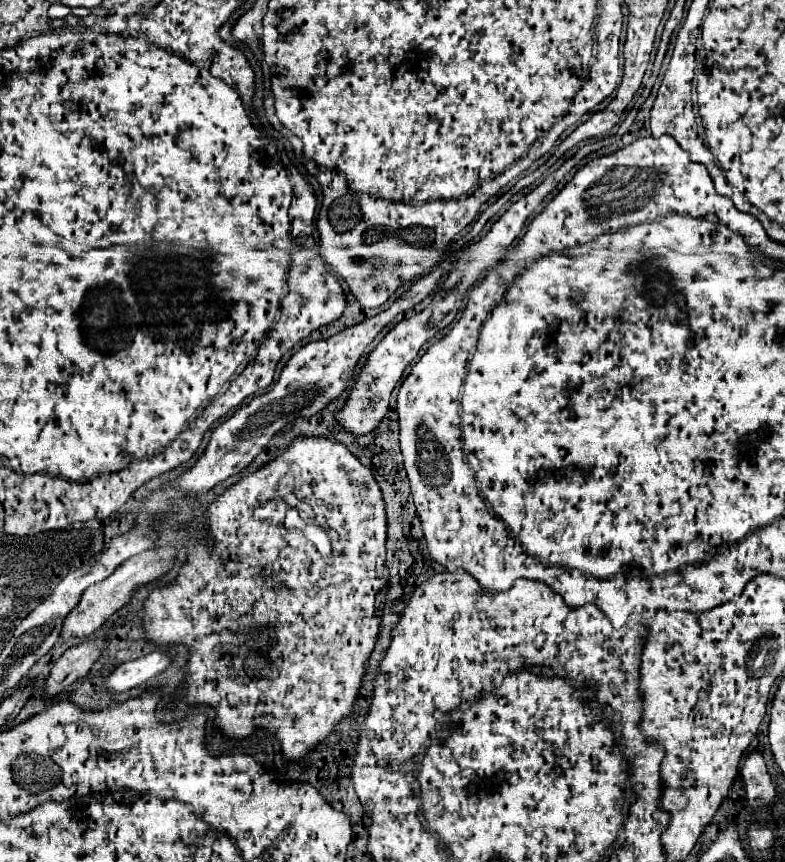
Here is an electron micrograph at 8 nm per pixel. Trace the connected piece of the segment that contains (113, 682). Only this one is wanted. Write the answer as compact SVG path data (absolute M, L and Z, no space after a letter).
M150 652L148 656L142 656L138 660L132 662L124 662L120 664L110 676L104 678L106 688L110 692L124 692L130 690L142 682L146 682L148 678L164 672L170 666L172 658L166 652Z

